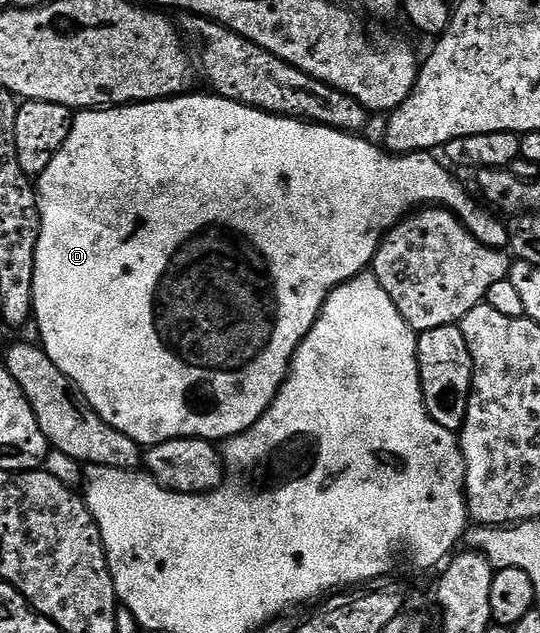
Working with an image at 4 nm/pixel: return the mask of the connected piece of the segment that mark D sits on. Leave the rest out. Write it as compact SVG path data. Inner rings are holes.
M208 93L209 95L193 94L174 95L171 99L151 99L147 103L114 105L104 109L85 109L74 114L73 128L69 130L67 141L63 141L63 145L55 153L51 165L47 165L47 169L39 176L39 182L35 187L41 209L41 232L37 238L37 256L35 257L32 318L37 324L40 346L44 347L45 352L51 357L51 361L55 361L55 365L59 365L59 369L76 385L86 404L92 407L95 413L99 413L99 417L103 417L103 421L107 421L107 425L111 425L119 433L131 437L145 449L154 447L155 444L168 439L224 441L232 439L235 435L243 434L251 425L255 425L255 421L259 421L259 417L263 417L263 413L271 406L273 399L279 393L279 389L285 384L285 379L289 375L289 367L293 363L293 355L299 349L301 342L307 337L307 333L315 325L327 297L340 283L345 283L348 279L353 279L362 274L372 264L377 246L381 244L381 238L384 237L385 232L394 227L396 223L401 222L406 215L410 214L411 209L420 208L422 205L440 205L452 211L464 223L465 228L483 245L502 249L510 246L508 226L504 222L501 224L496 219L498 216L488 206L482 205L476 198L473 200L465 192L464 185L448 171L450 168L440 158L438 158L439 160L436 159L436 154L427 151L415 151L410 155L395 155L386 150L384 146L378 145L376 147L375 144L361 139L365 137L357 133L337 131L334 127L323 127L319 123L310 123L287 115L272 115L269 111L260 111L258 107L236 103L216 93Z

